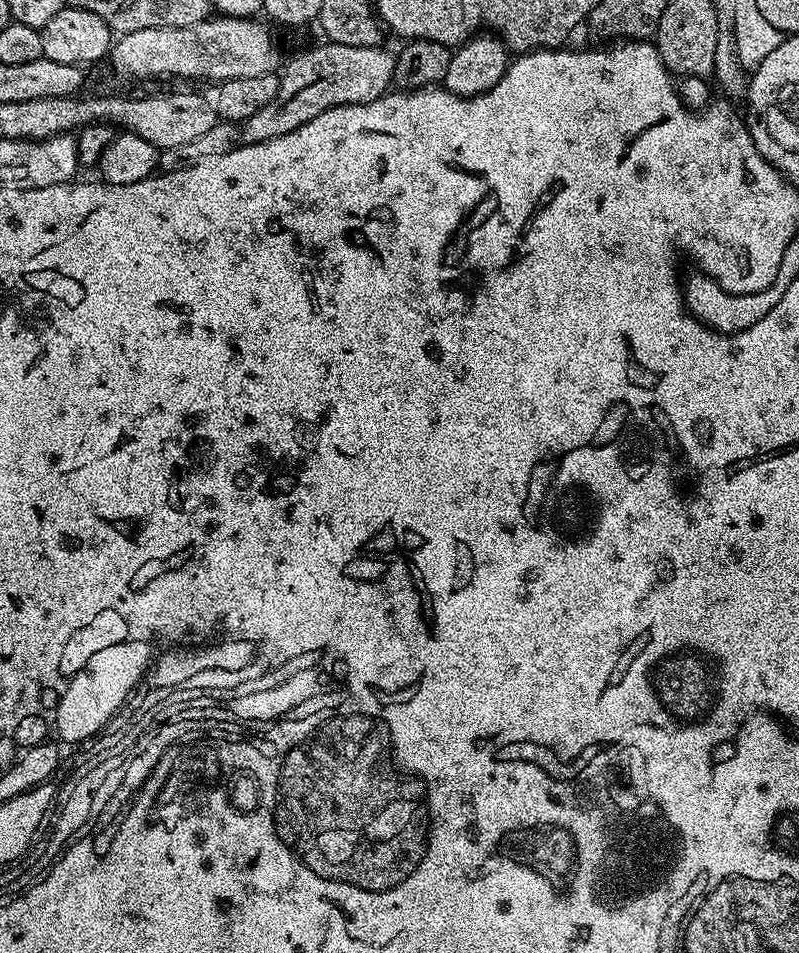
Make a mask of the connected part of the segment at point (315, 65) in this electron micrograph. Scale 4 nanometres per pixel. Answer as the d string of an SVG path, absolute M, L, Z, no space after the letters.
M323 43L317 48L306 49L301 56L296 56L289 64L287 61L283 65L280 89L274 102L270 102L270 106L262 106L258 114L243 121L243 143L257 144L278 138L282 134L290 134L298 130L298 126L306 126L310 118L318 118L318 114L326 110L347 104L374 102L393 87L396 58L384 46L371 48Z

